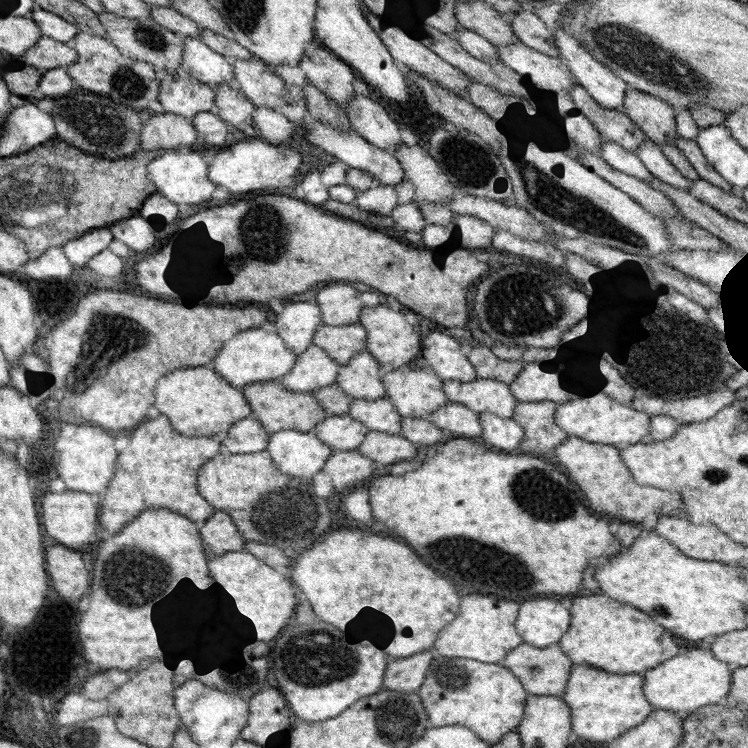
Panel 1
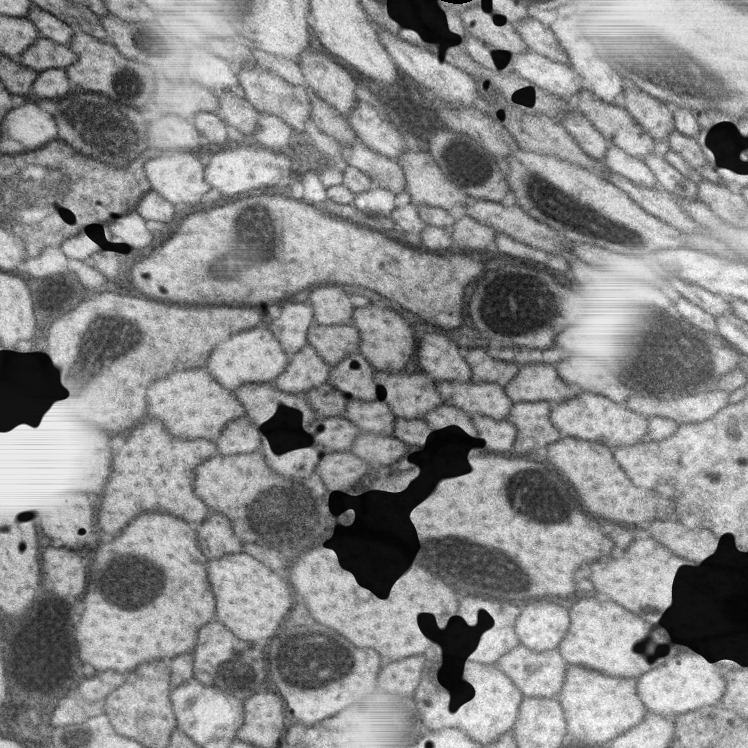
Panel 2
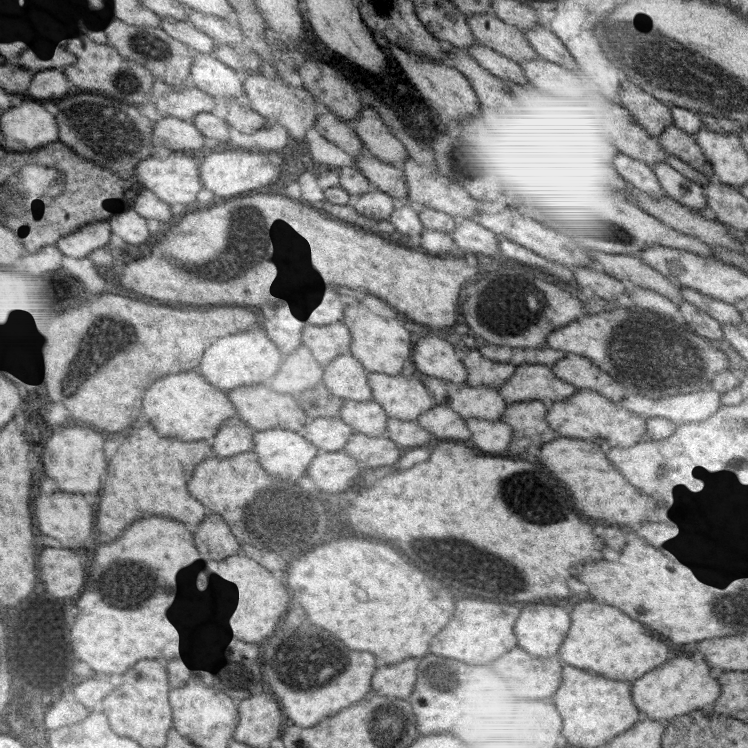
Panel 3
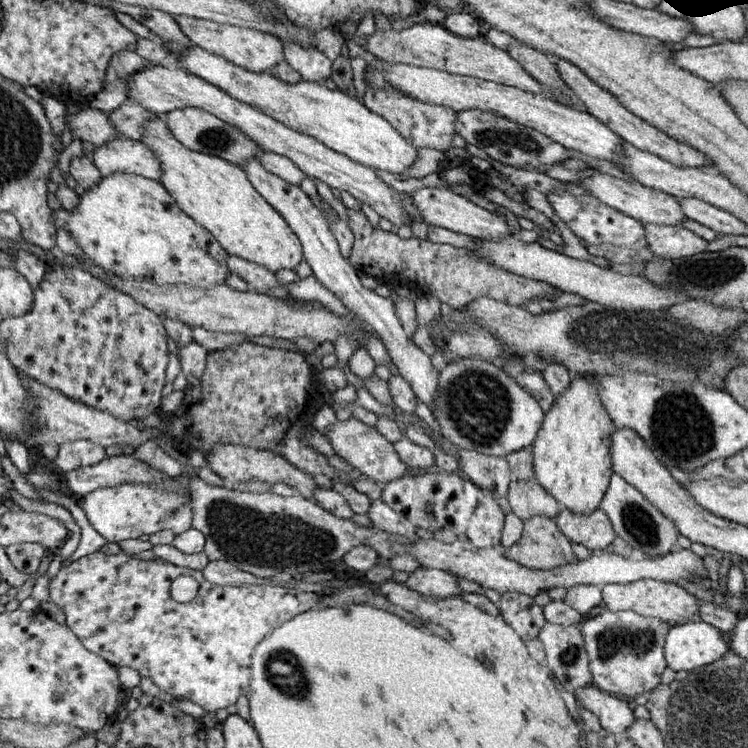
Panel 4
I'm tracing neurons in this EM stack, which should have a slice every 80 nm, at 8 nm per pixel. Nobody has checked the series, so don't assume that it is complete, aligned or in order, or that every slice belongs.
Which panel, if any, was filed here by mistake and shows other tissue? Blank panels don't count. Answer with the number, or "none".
4

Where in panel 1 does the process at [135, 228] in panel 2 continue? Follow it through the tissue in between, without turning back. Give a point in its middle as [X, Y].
[135, 233]

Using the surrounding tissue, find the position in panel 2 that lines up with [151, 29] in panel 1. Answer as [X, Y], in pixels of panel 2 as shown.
[151, 29]

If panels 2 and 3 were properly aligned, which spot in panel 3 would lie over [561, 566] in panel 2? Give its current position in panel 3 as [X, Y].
[561, 566]

